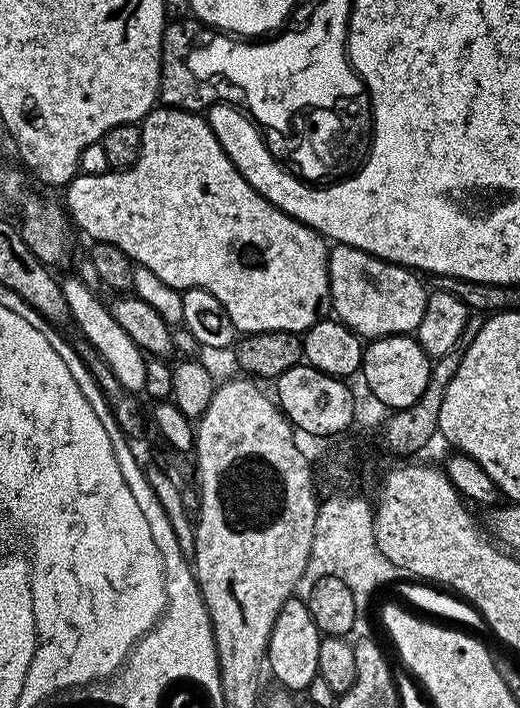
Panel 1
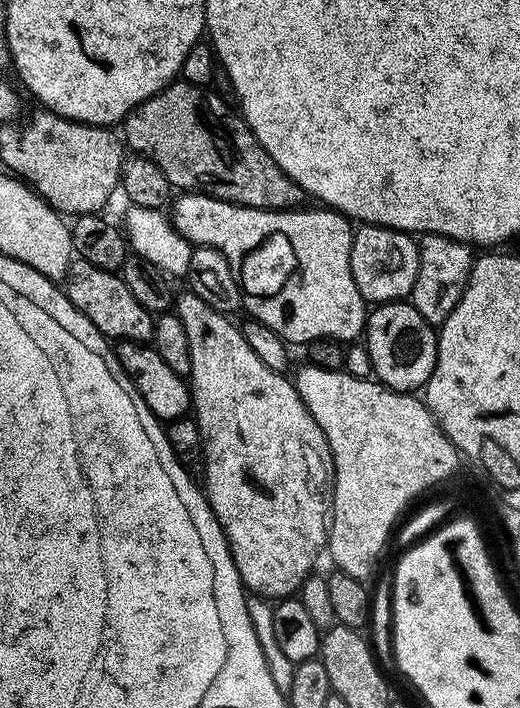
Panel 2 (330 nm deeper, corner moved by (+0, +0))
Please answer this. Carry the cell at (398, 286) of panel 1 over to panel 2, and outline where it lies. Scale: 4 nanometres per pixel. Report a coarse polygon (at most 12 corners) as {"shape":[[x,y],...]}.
{"shape":[[361,223],[350,270],[369,305],[411,297],[417,241]]}

